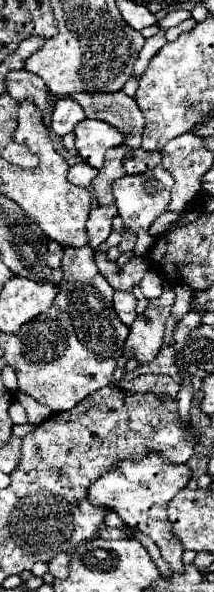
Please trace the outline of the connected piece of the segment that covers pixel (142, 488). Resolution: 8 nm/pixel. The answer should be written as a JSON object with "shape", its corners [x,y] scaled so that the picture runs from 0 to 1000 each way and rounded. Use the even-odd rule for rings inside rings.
{"shape":[[[706,765],[668,779],[640,779],[640,782],[565,779],[537,789],[519,789],[500,799],[481,799],[463,809],[444,809],[416,819],[407,840],[425,853],[528,860],[575,877],[584,887],[650,894],[659,900],[687,900],[752,927],[752,938],[790,951],[790,958],[818,968],[846,968],[855,965],[855,951],[846,951],[855,921],[818,907],[808,887],[780,877],[780,853],[818,840],[818,833],[864,826],[893,806],[902,806],[902,796],[883,785],[864,782],[827,785],[827,782],[762,775],[743,765]]]}

